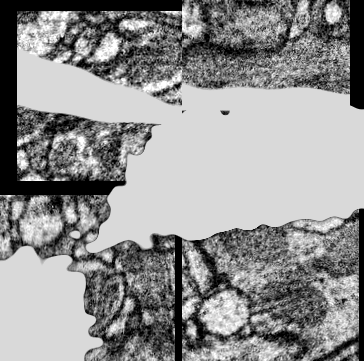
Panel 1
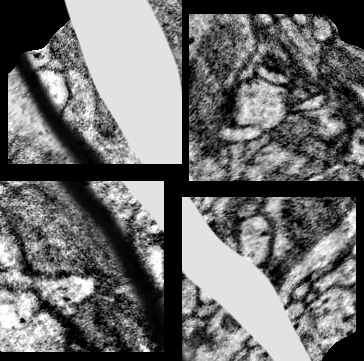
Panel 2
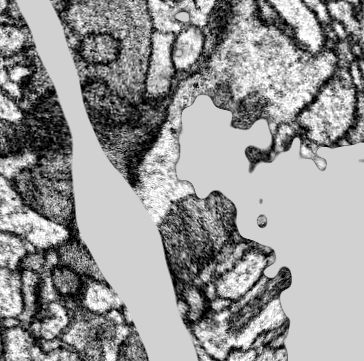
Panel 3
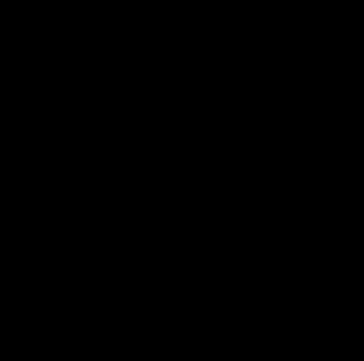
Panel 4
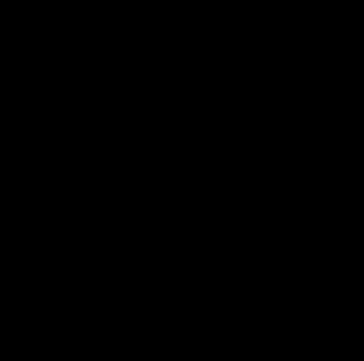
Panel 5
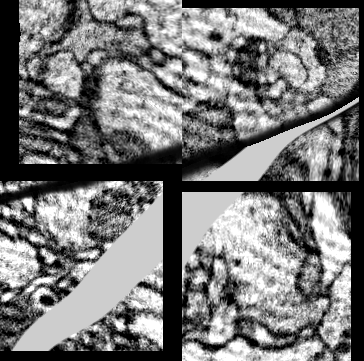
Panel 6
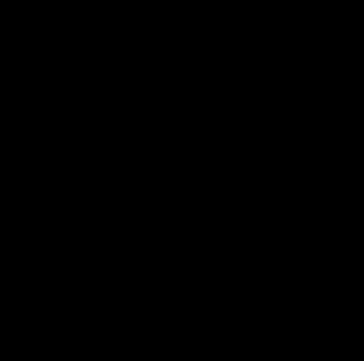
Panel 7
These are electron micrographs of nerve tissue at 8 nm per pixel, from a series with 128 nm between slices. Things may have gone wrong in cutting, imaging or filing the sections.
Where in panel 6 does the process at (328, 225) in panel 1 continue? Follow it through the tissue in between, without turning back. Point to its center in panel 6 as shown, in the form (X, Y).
(336, 246)

